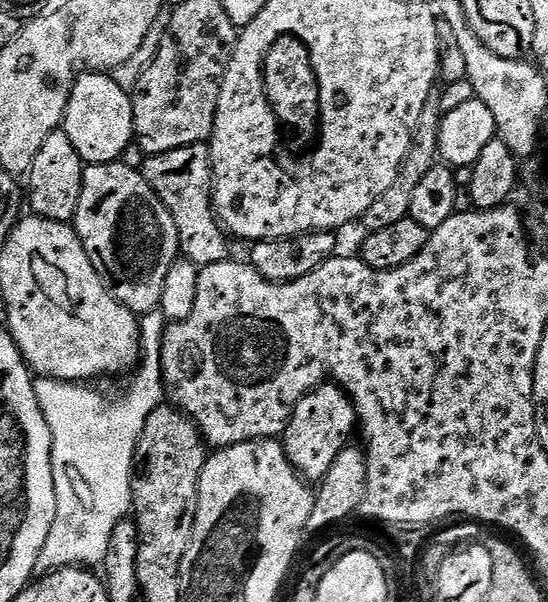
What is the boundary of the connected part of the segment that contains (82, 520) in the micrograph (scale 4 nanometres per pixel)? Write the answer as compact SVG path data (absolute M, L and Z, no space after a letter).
M159 310L147 312L141 317L142 350L140 353L140 363L133 369L132 375L129 377L129 379L131 378L130 385L128 385L119 396L105 396L104 393L97 392L94 386L86 382L51 380L49 378L35 379L34 389L36 390L36 398L40 402L40 410L48 422L48 430L52 434L52 478L56 486L56 518L52 522L52 530L48 534L48 542L44 542L44 550L40 550L40 558L36 558L36 573L45 574L48 572L57 572L60 568L68 568L71 566L101 565L104 554L108 554L109 539L112 538L114 532L119 531L121 524L118 523L120 523L126 515L131 515L134 495L130 489L130 478L134 474L134 451L138 445L140 434L144 430L144 422L148 422L148 414L152 414L152 410L156 410L158 405L163 403L164 400L164 385L162 383L162 335L166 332L167 323L166 316Z

